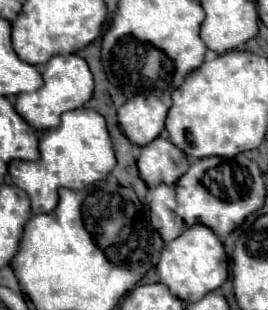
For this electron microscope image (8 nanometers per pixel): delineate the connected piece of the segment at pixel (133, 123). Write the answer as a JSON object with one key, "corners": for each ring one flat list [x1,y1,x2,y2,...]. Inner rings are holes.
{"corners":[[132,96,124,106,118,108,118,124,132,144,150,144,162,130,168,108,158,96]]}

